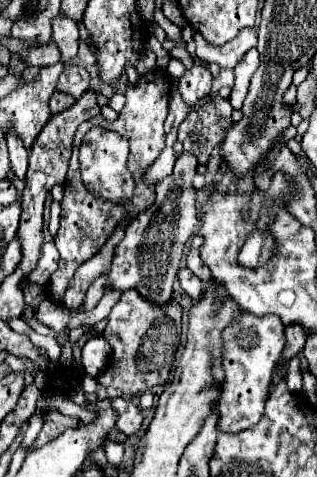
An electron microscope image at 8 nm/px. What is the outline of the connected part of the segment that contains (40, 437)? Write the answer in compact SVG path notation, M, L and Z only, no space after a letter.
M49 410L43 414L43 428L41 432L37 434L31 450L37 450L41 444L47 444L49 440L57 438L61 432L65 432L67 428L77 428L79 426L79 420L73 418L73 416L63 416L61 412L57 410Z

